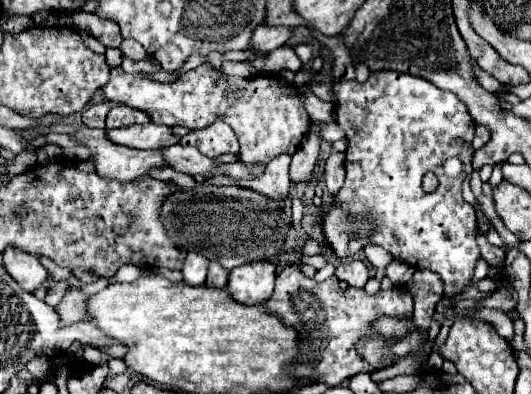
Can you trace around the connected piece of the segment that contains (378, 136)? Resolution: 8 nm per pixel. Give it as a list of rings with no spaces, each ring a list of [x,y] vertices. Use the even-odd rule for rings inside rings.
[[[378,70],[370,74],[366,82],[338,82],[332,90],[338,96],[336,122],[346,132],[348,150],[344,186],[338,190],[330,206],[322,210],[322,232],[328,248],[338,258],[350,258],[366,244],[376,244],[386,248],[400,262],[414,268],[434,270],[444,280],[446,296],[462,292],[480,258],[480,248],[476,244],[476,212],[474,206],[462,198],[462,182],[466,174],[472,172],[472,138],[476,128],[476,124],[472,126],[466,106],[452,92],[440,90],[424,78],[396,70]],[[452,156],[458,156],[464,164],[464,172],[458,178],[448,178],[444,174],[444,162]],[[426,172],[434,172],[440,180],[438,190],[432,194],[426,194],[420,186]]]

